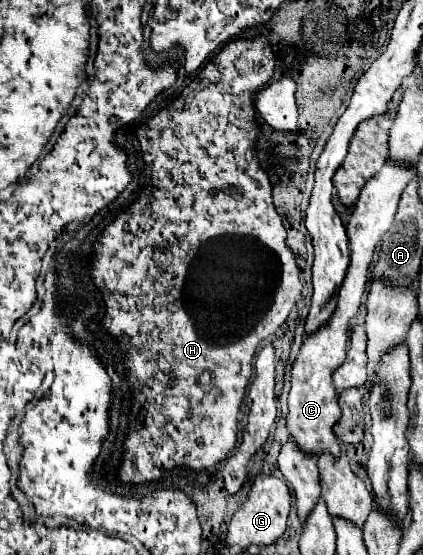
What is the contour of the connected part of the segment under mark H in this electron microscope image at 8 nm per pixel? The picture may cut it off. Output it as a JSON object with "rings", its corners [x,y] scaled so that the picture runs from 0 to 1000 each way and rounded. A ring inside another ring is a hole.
{"rings":[[[608,63],[598,70],[546,74],[461,135],[461,142],[428,164],[423,175],[414,175],[390,196],[381,196],[366,211],[357,211],[352,222],[338,229],[338,236],[324,236],[324,250],[333,258],[338,290],[348,294],[352,308],[357,308],[362,330],[359,384],[352,380],[357,359],[343,351],[343,344],[333,344],[324,362],[296,384],[281,384],[272,391],[272,398],[248,409],[243,427],[234,427],[220,441],[220,456],[215,456],[215,467],[206,474],[206,492],[220,503],[225,517],[234,521],[239,535],[248,539],[248,546],[258,546],[248,571],[234,582],[234,589],[262,611],[286,611],[286,629],[296,640],[291,658],[300,665],[296,679],[300,679],[310,712],[319,719],[314,773],[296,787],[291,823],[286,823],[286,838],[277,845],[277,863],[291,870],[376,867],[390,849],[404,849],[418,841],[442,841],[452,849],[480,849],[480,845],[499,845],[499,841],[518,838],[527,827],[541,823],[541,816],[560,795],[560,784],[556,784],[560,744],[565,744],[579,706],[582,715],[591,692],[603,683],[603,643],[617,632],[617,629],[608,632],[608,625],[622,611],[631,611],[641,600],[650,600],[678,578],[683,560],[697,553],[697,542],[712,532],[716,514],[707,506],[707,481],[702,481],[693,452],[674,438],[678,423],[674,423],[669,398],[664,398],[660,384],[650,380],[650,369],[641,359],[641,330],[636,330],[631,312],[612,297],[612,283],[608,283],[608,268],[603,268],[603,261],[617,247],[617,232],[608,222],[608,200],[603,200],[603,171],[608,171],[608,164],[626,160],[626,153],[636,150],[636,142],[645,135],[645,121],[650,121],[650,103],[645,103],[645,92],[641,92],[631,67]],[[348,449],[352,452],[357,449],[395,449],[404,456],[404,477],[390,488],[348,488]],[[423,560],[437,560],[437,578],[418,578]]]}

